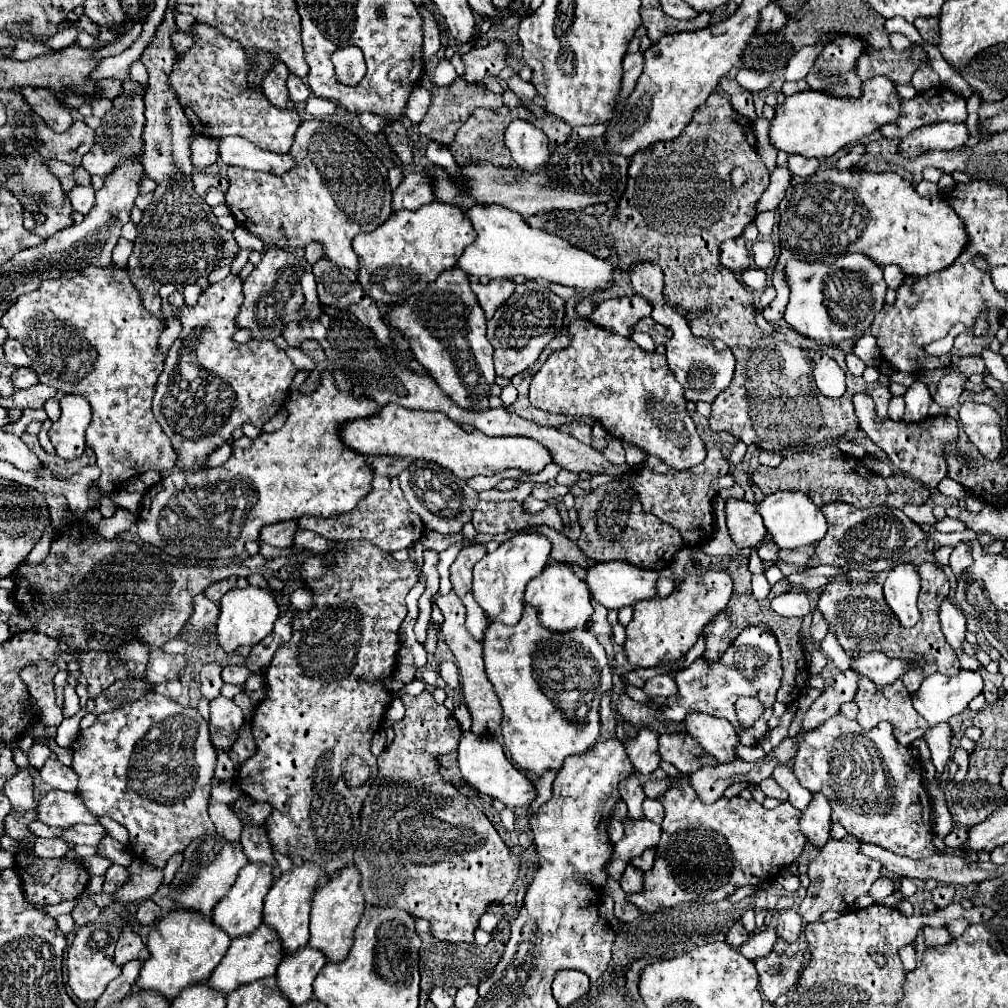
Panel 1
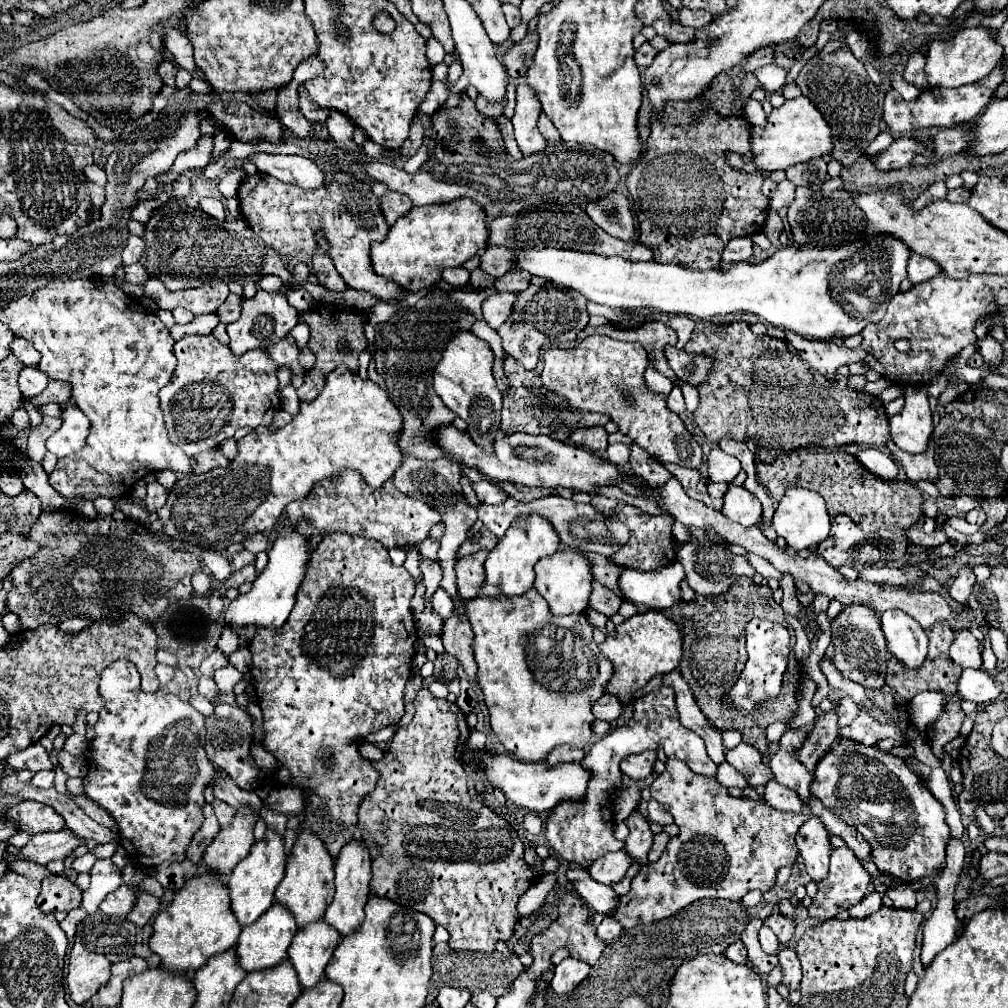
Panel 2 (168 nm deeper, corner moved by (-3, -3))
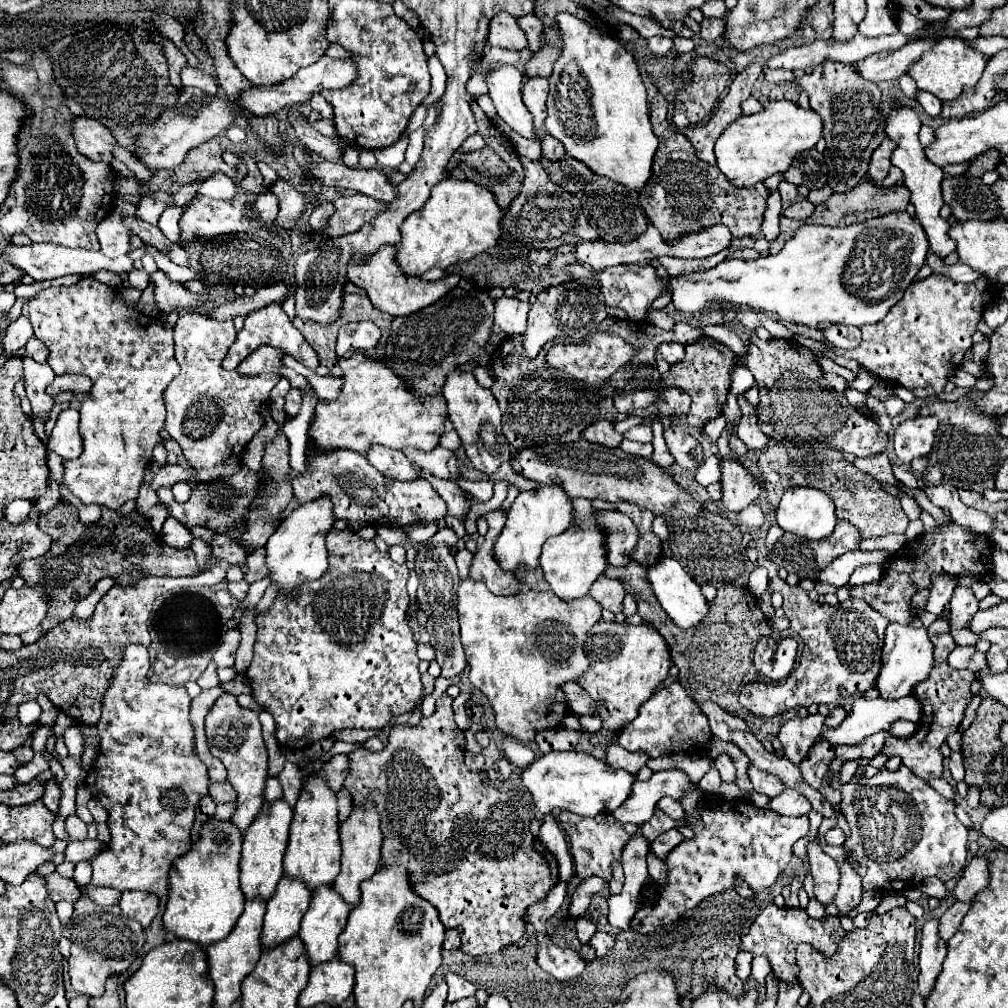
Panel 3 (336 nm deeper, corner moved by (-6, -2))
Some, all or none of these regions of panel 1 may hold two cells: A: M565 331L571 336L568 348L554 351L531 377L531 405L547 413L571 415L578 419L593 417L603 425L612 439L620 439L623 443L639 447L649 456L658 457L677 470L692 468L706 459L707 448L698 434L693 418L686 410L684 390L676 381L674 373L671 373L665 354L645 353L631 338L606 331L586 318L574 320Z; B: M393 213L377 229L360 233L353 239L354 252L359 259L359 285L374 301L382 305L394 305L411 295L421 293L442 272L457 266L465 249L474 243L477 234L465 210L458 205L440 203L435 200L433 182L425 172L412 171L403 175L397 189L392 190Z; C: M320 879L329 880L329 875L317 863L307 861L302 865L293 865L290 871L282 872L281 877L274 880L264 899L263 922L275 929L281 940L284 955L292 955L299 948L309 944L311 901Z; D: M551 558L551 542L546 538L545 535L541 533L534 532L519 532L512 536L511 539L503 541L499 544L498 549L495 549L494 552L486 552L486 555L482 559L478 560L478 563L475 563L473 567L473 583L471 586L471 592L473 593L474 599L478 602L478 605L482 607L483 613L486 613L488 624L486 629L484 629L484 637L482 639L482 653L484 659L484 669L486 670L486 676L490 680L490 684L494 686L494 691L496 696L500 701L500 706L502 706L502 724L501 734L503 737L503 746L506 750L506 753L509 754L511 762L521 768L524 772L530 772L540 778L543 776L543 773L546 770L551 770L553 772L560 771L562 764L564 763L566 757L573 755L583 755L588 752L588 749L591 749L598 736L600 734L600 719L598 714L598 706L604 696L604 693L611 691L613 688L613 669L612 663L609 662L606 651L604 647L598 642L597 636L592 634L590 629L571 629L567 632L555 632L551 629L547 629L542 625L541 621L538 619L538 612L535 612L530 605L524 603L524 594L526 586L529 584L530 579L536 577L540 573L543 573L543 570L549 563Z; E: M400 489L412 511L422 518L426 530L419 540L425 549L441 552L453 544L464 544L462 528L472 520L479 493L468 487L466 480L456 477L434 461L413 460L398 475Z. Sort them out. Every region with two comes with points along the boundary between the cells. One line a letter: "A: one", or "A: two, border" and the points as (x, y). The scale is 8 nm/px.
A: one
B: two, border (434, 200), (422, 204), (414, 210), (401, 209), (393, 211)
C: one
D: two, border (524, 603), (522, 605), (521, 617), (513, 625), (488, 620)
E: two, border (426, 529), (442, 534), (460, 533)

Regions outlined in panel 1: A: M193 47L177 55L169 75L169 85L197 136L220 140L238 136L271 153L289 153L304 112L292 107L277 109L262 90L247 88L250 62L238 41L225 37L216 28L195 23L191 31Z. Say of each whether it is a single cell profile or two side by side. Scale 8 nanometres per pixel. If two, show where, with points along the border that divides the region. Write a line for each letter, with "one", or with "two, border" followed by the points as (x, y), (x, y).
A: one

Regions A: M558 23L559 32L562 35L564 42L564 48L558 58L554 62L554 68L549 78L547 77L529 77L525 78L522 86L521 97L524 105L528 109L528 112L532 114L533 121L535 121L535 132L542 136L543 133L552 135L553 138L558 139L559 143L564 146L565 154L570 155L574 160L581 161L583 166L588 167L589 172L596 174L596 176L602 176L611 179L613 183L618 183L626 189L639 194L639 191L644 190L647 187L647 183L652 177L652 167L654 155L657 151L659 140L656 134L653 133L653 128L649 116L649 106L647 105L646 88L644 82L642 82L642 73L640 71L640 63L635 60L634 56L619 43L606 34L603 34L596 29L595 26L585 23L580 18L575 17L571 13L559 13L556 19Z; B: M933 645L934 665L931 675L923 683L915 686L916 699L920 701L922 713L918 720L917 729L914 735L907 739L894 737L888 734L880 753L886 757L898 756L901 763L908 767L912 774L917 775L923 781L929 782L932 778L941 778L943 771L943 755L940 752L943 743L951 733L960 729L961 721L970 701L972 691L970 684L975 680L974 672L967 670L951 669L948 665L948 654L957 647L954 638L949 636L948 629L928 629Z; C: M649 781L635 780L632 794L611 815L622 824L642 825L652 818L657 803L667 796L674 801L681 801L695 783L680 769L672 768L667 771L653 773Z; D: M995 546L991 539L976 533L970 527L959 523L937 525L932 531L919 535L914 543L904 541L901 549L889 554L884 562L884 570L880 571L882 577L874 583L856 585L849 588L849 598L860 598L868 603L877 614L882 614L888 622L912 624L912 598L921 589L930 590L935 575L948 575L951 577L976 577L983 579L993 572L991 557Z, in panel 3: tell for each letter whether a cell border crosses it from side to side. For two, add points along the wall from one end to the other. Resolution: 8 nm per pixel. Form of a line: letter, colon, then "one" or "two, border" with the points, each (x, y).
A: two, border (549, 78), (548, 94), (545, 101), (544, 132)
B: one
C: one
D: one

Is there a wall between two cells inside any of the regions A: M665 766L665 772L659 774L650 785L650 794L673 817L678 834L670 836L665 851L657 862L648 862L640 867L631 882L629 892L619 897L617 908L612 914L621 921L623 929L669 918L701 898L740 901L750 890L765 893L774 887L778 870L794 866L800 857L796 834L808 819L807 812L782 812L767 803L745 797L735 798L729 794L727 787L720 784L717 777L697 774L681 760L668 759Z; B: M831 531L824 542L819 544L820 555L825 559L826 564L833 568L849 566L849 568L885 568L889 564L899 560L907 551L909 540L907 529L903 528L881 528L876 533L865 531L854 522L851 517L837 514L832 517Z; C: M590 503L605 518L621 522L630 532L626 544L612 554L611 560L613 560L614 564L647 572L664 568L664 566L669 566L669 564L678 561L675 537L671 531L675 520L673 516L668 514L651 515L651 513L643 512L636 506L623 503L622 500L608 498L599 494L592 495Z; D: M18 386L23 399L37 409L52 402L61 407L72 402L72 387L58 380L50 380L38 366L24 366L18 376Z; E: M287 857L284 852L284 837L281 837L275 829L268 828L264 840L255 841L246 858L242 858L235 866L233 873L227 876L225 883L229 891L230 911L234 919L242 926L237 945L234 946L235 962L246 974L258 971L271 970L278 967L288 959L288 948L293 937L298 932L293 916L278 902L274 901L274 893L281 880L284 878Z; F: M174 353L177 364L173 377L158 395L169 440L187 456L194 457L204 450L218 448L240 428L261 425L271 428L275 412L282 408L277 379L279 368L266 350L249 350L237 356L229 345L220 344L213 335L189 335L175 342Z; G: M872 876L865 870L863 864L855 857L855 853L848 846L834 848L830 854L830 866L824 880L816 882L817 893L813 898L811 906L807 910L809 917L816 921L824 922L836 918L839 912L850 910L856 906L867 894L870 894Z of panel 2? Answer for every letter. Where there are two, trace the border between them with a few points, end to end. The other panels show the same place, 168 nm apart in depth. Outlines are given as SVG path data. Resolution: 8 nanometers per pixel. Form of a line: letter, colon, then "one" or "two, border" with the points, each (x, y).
A: one
B: one
C: one
D: two, border (49, 378), (41, 391), (25, 399)
E: two, border (274, 901), (268, 910), (253, 923), (242, 927)
F: one
G: one

